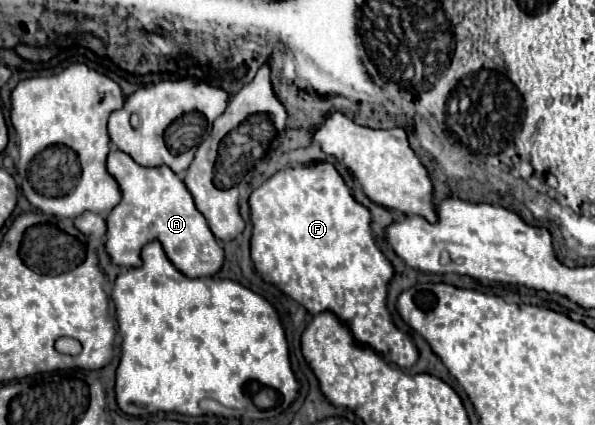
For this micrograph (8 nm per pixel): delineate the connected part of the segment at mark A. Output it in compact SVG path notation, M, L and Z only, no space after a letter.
M111 150L107 156L107 172L117 180L121 190L121 202L105 218L105 252L115 266L137 268L141 264L141 248L159 240L169 260L187 278L205 278L221 268L223 248L209 230L203 214L195 208L185 184L171 172L171 168L143 168L129 154Z

